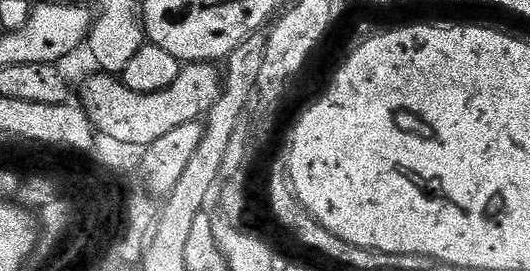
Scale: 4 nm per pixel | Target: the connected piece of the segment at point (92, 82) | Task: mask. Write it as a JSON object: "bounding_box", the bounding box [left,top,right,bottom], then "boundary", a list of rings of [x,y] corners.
{"bounding_box":[79,62,223,148],"boundary":[[[191,62],[182,65],[175,84],[167,84],[167,88],[163,88],[159,92],[131,92],[131,88],[127,88],[121,83],[120,77],[104,72],[93,72],[91,76],[89,74],[84,79],[83,84],[85,87],[81,90],[79,102],[87,117],[92,120],[94,129],[111,136],[112,139],[144,148],[155,144],[155,140],[167,136],[167,132],[173,131],[174,128],[179,128],[183,124],[201,122],[211,112],[211,108],[215,108],[215,100],[219,100],[223,85],[223,74],[214,63]]]}

